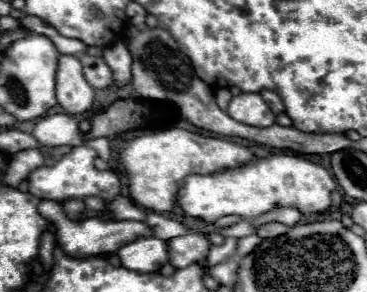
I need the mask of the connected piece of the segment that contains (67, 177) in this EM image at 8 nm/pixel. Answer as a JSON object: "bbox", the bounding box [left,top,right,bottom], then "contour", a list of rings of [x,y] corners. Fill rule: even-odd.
{"bbox":[28,146,120,220],"contour":[[[76,146],[72,148],[70,154],[62,156],[58,162],[50,164],[50,166],[40,166],[36,168],[30,176],[28,176],[28,188],[30,194],[34,194],[36,198],[48,198],[48,200],[56,200],[56,202],[68,202],[68,200],[84,200],[90,196],[98,196],[106,202],[106,208],[102,212],[98,212],[100,220],[114,220],[110,216],[110,202],[120,194],[120,180],[118,174],[112,170],[96,170],[94,166],[94,158],[96,152],[88,146]]]}

